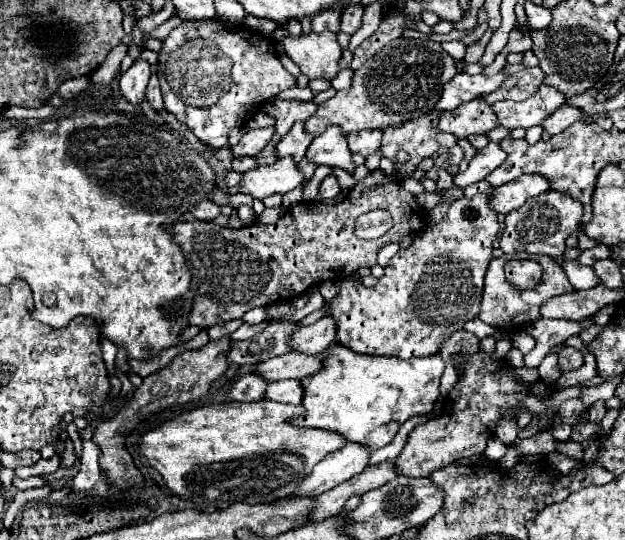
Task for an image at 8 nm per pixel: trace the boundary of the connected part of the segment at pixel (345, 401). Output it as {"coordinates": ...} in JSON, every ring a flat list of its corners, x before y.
{"coordinates":[[335,341,323,355,321,371,301,379,305,387,301,399,305,413,299,419,291,419,293,425,335,431,349,443,359,443,375,451,389,445,409,417,429,413,439,397,439,379,445,369,439,353,403,361,399,357,361,355]]}

